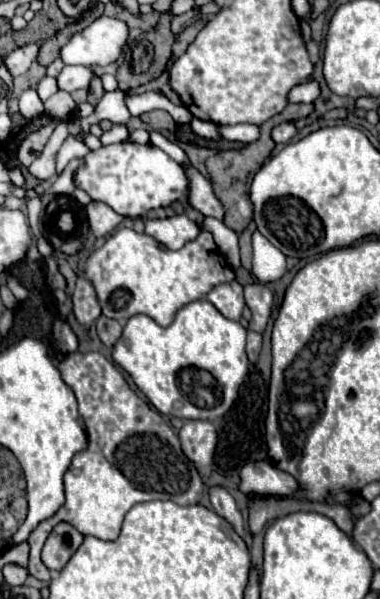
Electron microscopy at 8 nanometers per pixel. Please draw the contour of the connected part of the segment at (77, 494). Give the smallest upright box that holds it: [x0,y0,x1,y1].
[28,351,204,581]

